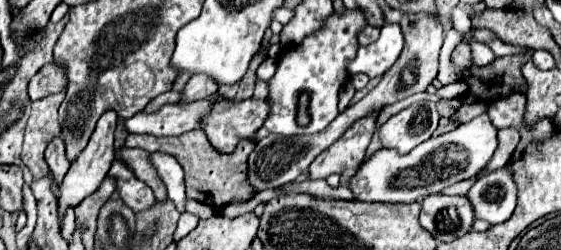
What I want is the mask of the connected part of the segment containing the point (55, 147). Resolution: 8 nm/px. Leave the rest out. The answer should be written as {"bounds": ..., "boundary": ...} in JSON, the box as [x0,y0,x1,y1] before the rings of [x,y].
{"bounds":[44,137,70,183],"boundary":[[[60,137],[52,139],[50,145],[46,148],[46,153],[44,153],[44,159],[50,167],[50,177],[54,183],[62,183],[62,177],[66,175],[68,167],[70,167],[70,161],[66,159],[66,153],[64,153],[64,141]]]}

